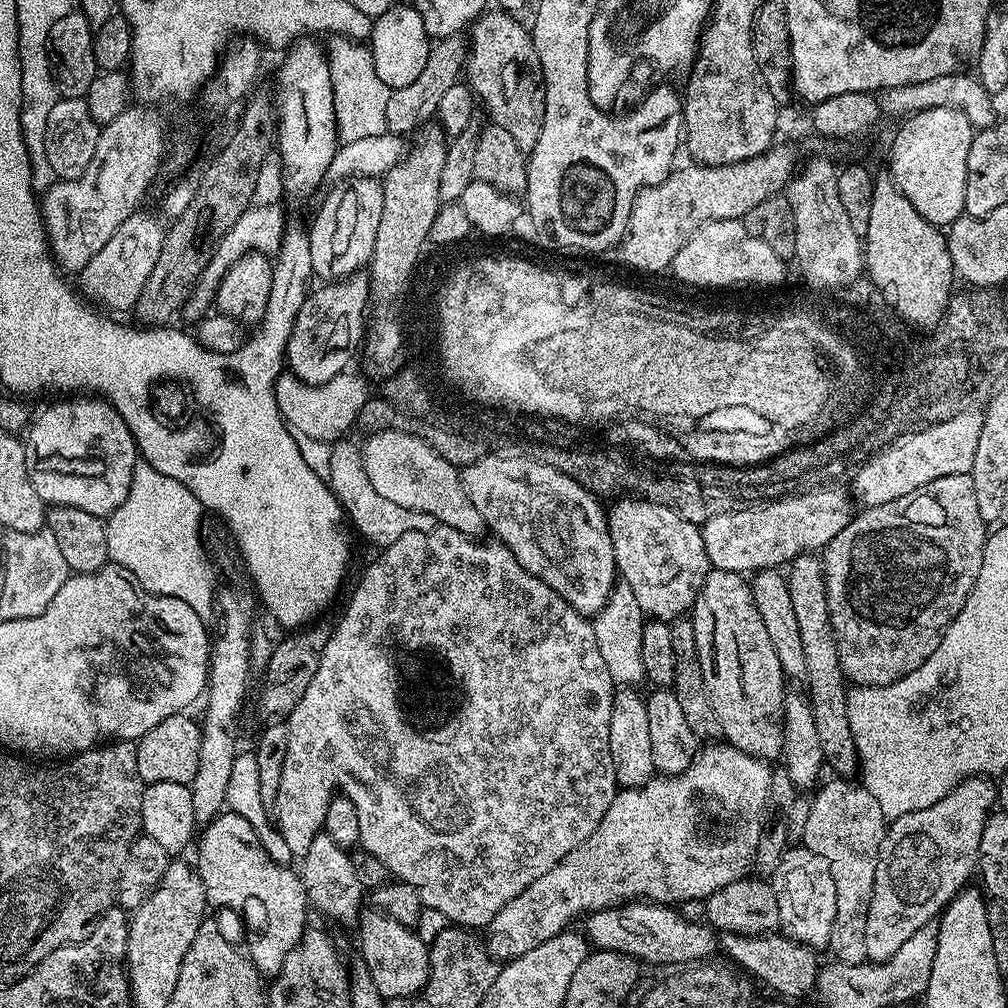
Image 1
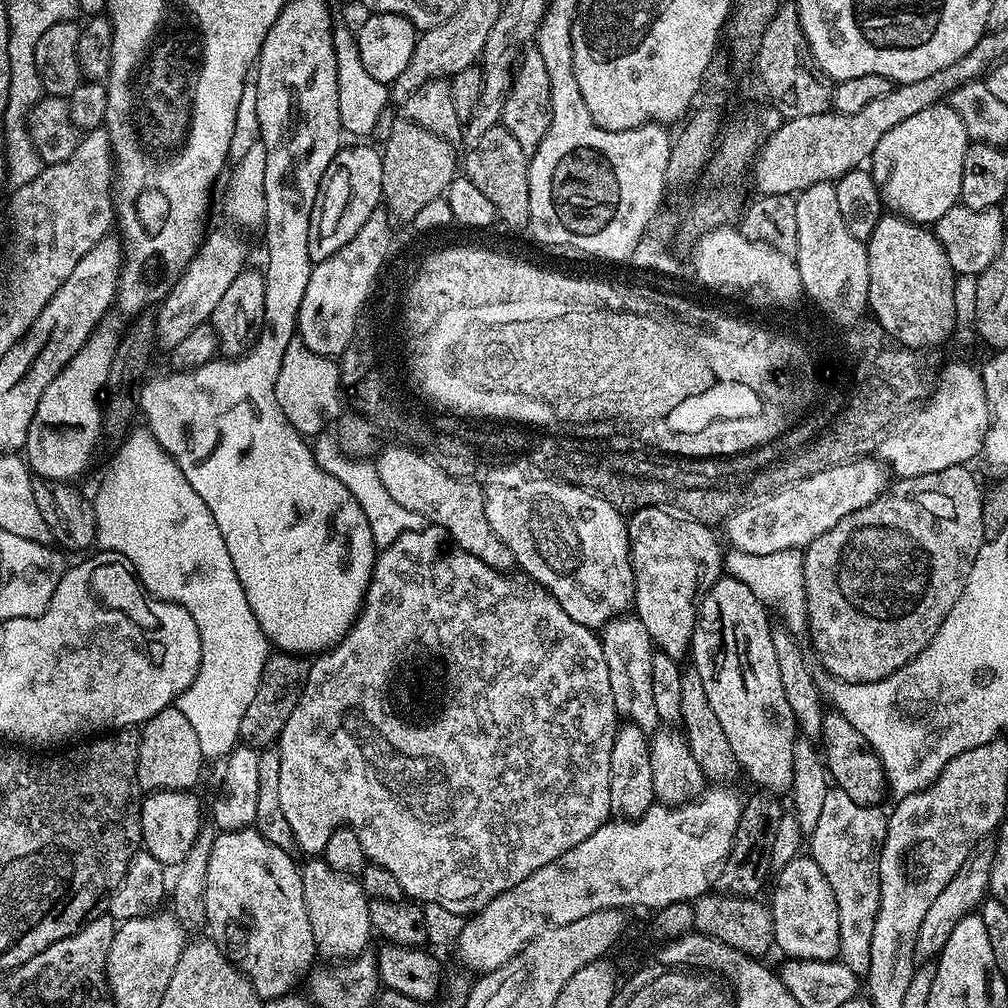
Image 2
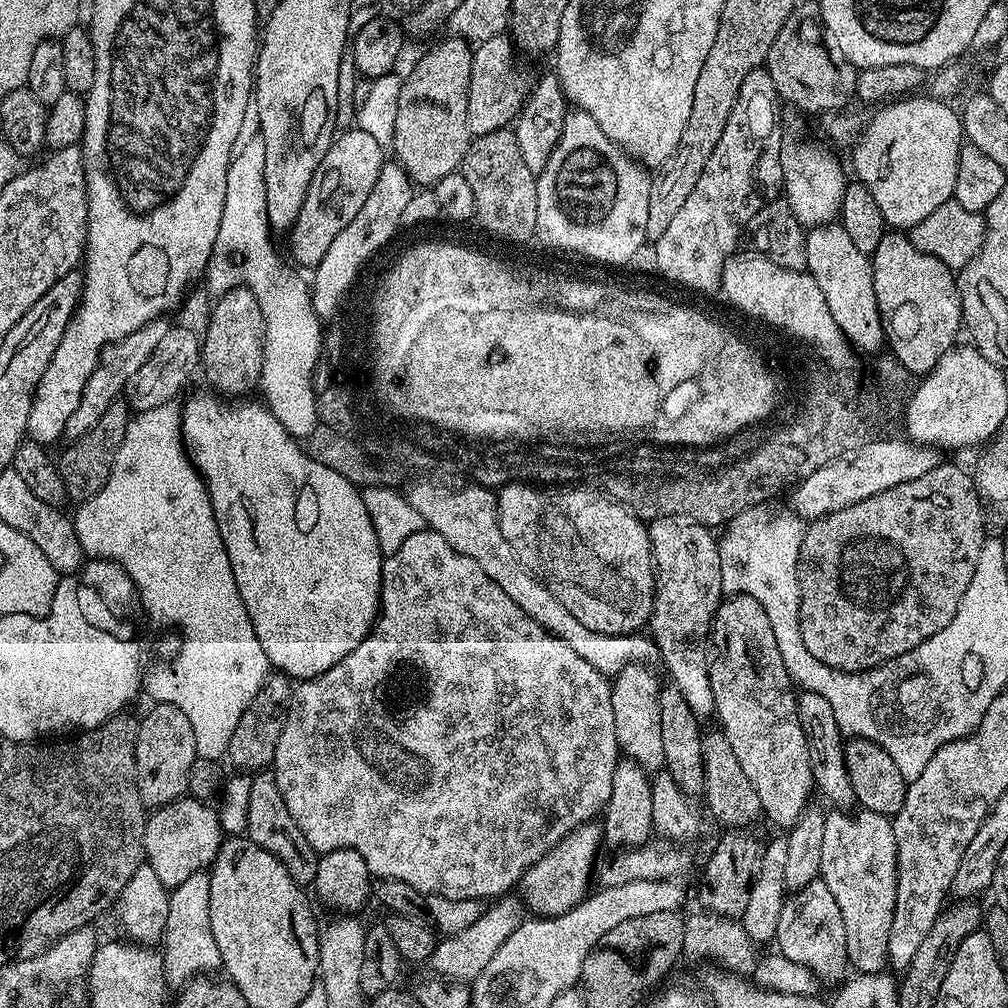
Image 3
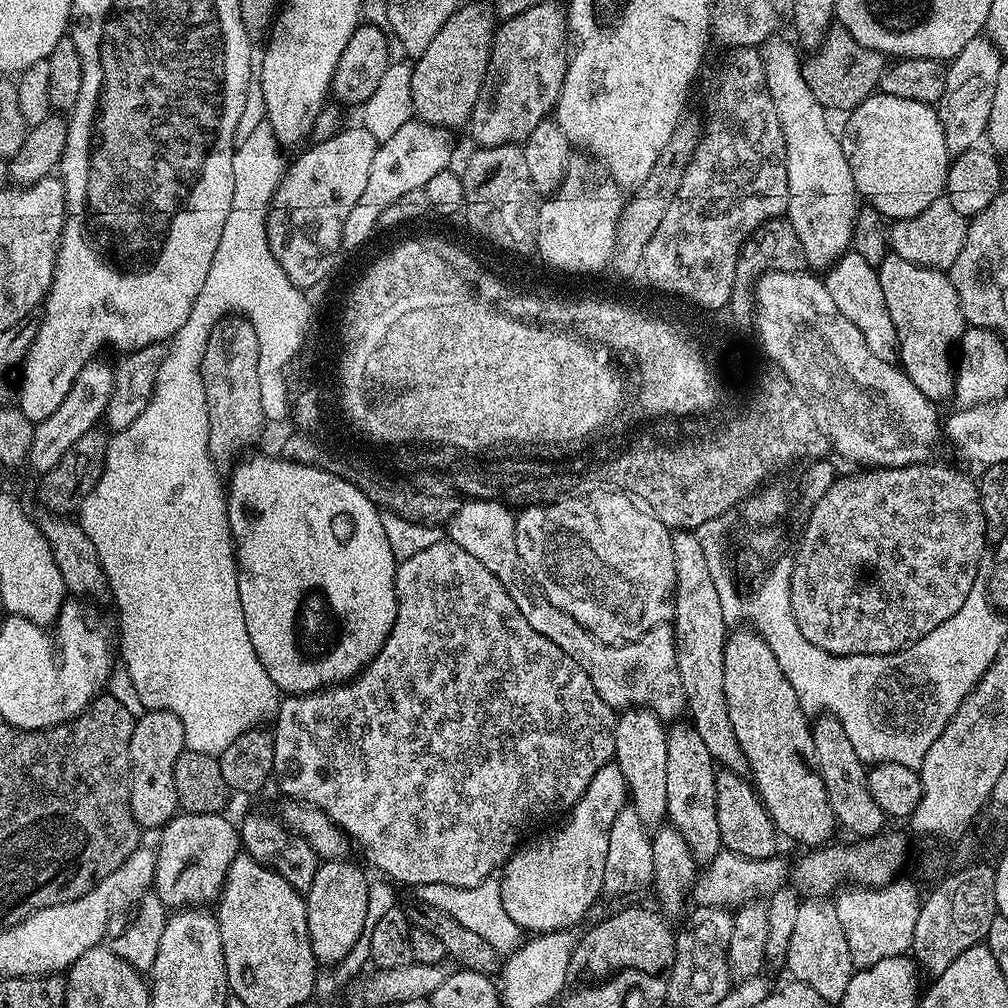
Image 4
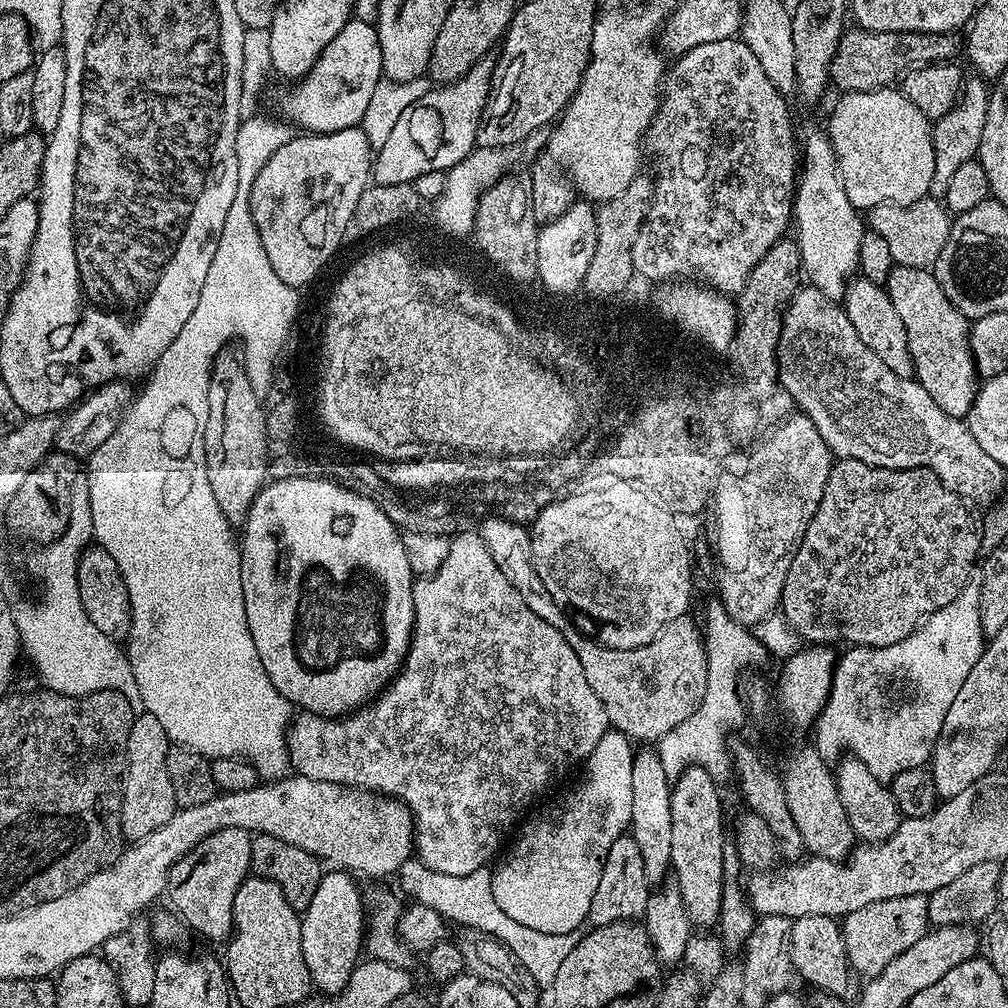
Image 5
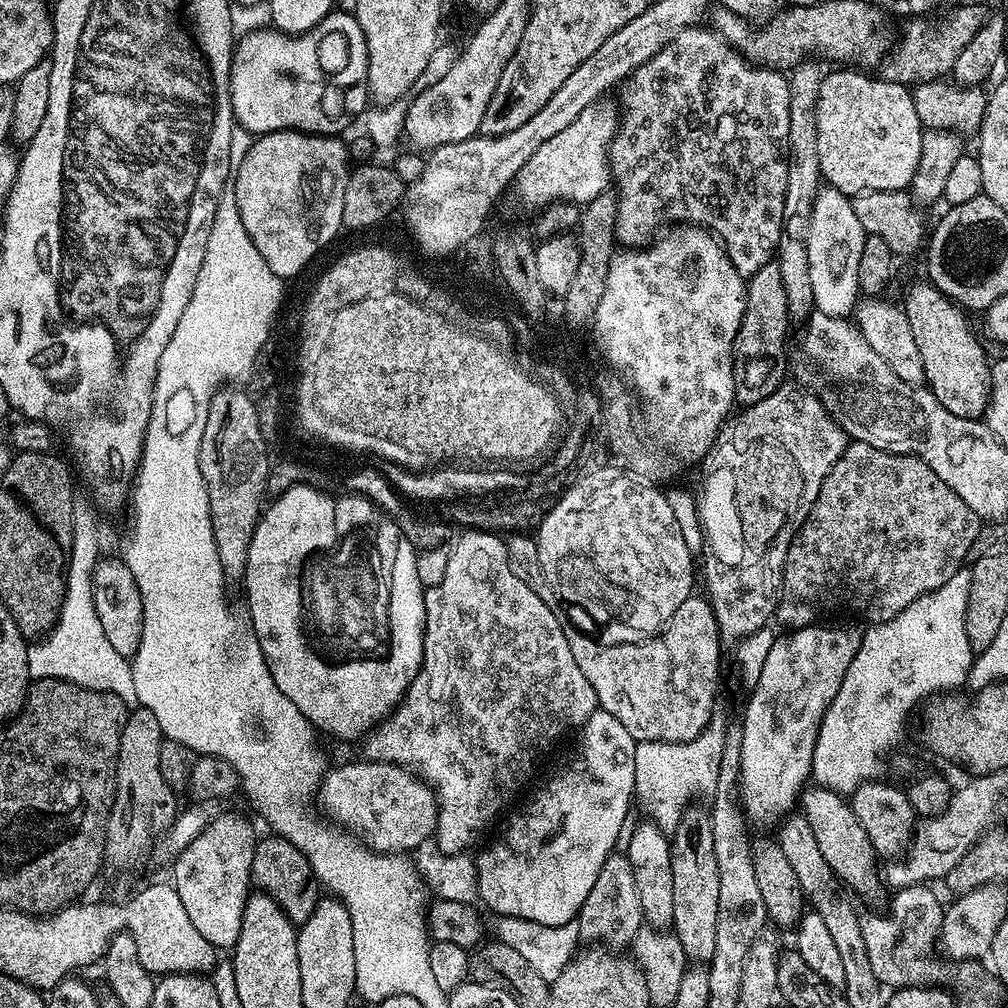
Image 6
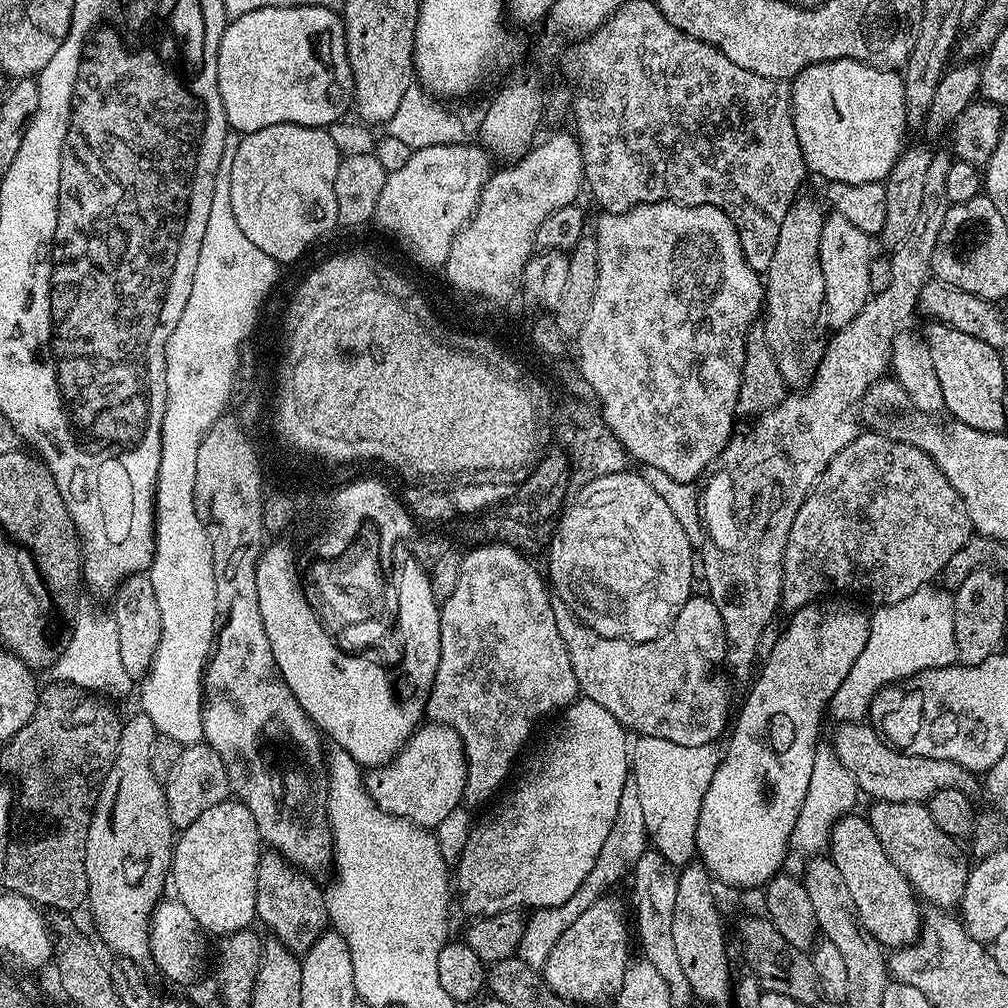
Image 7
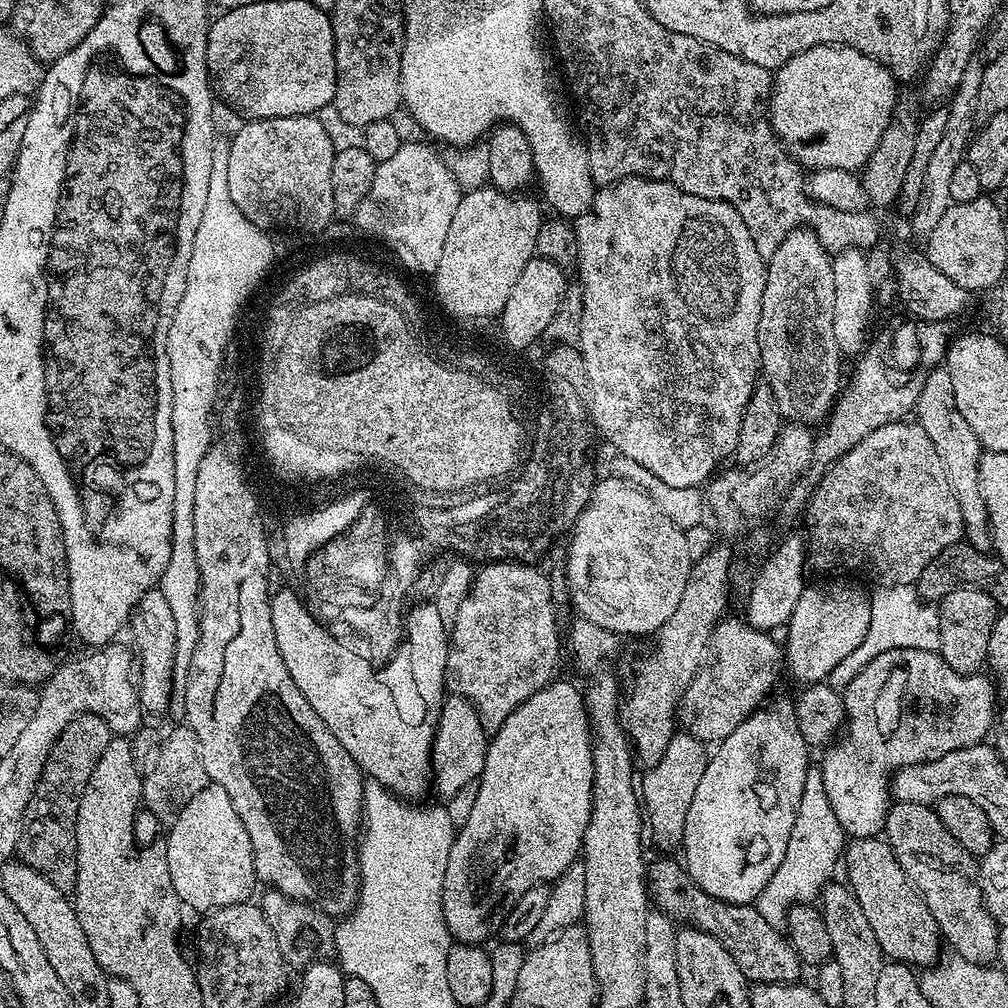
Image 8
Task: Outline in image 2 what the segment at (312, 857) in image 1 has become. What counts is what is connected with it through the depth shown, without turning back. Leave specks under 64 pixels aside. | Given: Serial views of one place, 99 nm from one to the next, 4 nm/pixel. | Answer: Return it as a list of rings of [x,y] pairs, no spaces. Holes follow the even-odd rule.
[[[312,858],[307,862],[308,865],[300,868],[302,894],[306,902],[306,914],[310,918],[310,930],[314,934],[319,955],[333,956],[331,959],[336,962],[347,962],[365,951],[369,947],[368,939],[373,939],[374,936],[368,909],[368,896],[362,890],[359,879],[353,878],[347,872],[334,870],[323,858]]]

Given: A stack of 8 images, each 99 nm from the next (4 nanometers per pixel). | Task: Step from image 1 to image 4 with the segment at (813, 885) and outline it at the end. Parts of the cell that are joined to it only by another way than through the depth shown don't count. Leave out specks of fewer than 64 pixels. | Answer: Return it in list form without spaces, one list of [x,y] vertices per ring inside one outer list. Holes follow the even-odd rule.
[[[808,898],[798,906],[798,919],[790,934],[787,968],[795,983],[810,986],[810,990],[822,994],[830,1006],[839,1005],[842,994],[846,994],[846,986],[850,986],[854,965],[846,933],[842,931],[842,921],[831,899]]]

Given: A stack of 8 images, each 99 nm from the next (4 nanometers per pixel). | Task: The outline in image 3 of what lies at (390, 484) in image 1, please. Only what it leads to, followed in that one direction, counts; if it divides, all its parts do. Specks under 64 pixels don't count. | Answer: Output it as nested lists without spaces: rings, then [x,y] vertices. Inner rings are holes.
[[[412,482],[407,485],[406,492],[410,506],[418,510],[422,518],[428,516],[424,522],[431,531],[442,534],[442,538],[446,538],[446,542],[450,542],[454,550],[474,558],[474,562],[478,562],[478,566],[482,566],[482,570],[486,570],[486,574],[490,574],[490,578],[494,578],[494,582],[498,582],[498,586],[506,590],[507,596],[517,606],[522,606],[522,610],[526,610],[530,618],[534,618],[534,622],[541,624],[551,636],[562,638],[562,642],[566,642],[566,646],[570,646],[574,654],[586,658],[586,662],[590,662],[594,670],[612,678],[627,664],[657,659],[656,643],[647,635],[607,636],[582,626],[582,622],[578,622],[578,618],[574,618],[574,614],[570,614],[570,610],[566,610],[566,606],[562,606],[562,602],[558,602],[554,594],[550,594],[548,587],[528,571],[518,554],[514,554],[510,542],[506,542],[506,537],[502,534],[497,512],[492,511],[491,496],[487,490],[466,489],[460,495],[439,495],[433,493],[433,488],[417,488]]]

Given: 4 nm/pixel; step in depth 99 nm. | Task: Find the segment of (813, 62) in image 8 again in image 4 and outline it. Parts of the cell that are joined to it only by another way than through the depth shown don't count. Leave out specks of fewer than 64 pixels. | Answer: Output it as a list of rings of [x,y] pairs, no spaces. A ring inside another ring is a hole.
[[[883,94],[866,97],[862,103],[847,113],[840,145],[844,147],[846,162],[850,162],[850,174],[854,174],[854,186],[869,205],[876,208],[889,221],[909,220],[930,202],[945,195],[950,153],[946,146],[946,134],[939,120],[937,109],[930,104],[914,102],[910,98],[894,98]]]

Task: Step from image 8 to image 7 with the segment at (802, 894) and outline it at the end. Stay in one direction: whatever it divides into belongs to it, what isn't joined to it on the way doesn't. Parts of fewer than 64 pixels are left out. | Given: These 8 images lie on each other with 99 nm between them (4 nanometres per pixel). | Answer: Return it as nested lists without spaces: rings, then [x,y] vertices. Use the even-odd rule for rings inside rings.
[[[817,747],[814,754],[814,771],[810,774],[810,787],[806,790],[798,822],[794,822],[794,830],[790,834],[786,857],[786,868],[789,873],[803,873],[805,864],[827,849],[832,825],[841,816],[849,815],[855,809],[852,807],[856,804],[856,796],[858,797],[856,780],[850,774],[850,770],[842,766],[842,762],[836,756],[835,747]]]

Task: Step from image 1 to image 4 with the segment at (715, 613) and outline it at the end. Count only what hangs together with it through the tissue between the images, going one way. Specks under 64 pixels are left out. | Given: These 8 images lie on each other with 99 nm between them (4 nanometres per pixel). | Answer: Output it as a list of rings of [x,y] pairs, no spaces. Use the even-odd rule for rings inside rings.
[[[744,626],[727,637],[724,641],[724,689],[726,690],[726,710],[730,714],[730,726],[734,726],[734,736],[746,754],[750,779],[760,795],[764,809],[776,823],[776,831],[781,837],[789,836],[792,840],[801,840],[808,846],[824,846],[835,832],[838,825],[834,818],[834,810],[830,810],[830,802],[826,798],[826,786],[822,782],[820,772],[816,768],[814,754],[814,738],[812,726],[803,706],[798,702],[798,694],[794,694],[794,686],[786,682],[786,674],[782,674],[782,666],[778,666],[778,658],[770,651],[759,632]]]

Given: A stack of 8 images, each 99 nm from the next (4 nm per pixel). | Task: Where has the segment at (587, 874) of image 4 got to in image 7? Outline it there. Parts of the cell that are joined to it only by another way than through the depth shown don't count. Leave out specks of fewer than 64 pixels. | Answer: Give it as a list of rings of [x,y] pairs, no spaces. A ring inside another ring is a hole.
[[[587,698],[573,700],[567,708],[563,709],[560,718],[560,733],[557,734],[556,741],[549,746],[548,752],[541,754],[540,761],[529,770],[528,777],[521,784],[514,785],[508,793],[505,791],[495,801],[496,809],[481,824],[473,823],[471,830],[468,831],[466,846],[462,850],[460,859],[454,864],[454,892],[458,897],[458,904],[460,900],[461,906],[469,912],[469,917],[494,917],[499,912],[505,912],[517,906],[524,910],[562,906],[562,902],[566,902],[566,898],[574,898],[574,892],[578,890],[578,886],[582,886],[582,882],[586,882],[586,876],[590,874],[590,870],[594,870],[594,862],[598,862],[598,854],[602,854],[602,846],[606,842],[606,838],[610,834],[610,826],[614,826],[614,818],[618,814],[618,798],[622,798],[622,786],[630,774],[630,736],[624,725],[618,722],[618,718],[614,718],[614,714],[610,714],[610,710],[606,710],[606,706],[598,706],[598,702]]]

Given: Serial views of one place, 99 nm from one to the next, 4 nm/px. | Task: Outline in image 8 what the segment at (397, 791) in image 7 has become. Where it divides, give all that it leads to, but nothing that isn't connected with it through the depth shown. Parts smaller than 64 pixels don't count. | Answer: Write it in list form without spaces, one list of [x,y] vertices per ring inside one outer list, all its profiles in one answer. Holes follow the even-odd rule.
[[[455,694],[445,699],[443,706],[438,709],[435,722],[436,736],[432,740],[434,792],[436,788],[441,798],[447,798],[458,794],[462,786],[479,781],[486,762],[486,750],[490,736],[475,706],[469,700]]]

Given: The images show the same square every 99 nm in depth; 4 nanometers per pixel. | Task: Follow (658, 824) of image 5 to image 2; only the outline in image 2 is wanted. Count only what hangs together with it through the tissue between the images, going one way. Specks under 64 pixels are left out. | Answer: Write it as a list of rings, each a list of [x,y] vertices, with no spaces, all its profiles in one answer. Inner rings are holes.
[[[634,614],[615,616],[602,629],[606,670],[610,670],[610,690],[614,693],[614,706],[617,713],[627,723],[642,729],[645,734],[657,731],[661,723],[658,706],[654,706],[654,693],[650,682],[650,658],[654,645],[646,626]]]

